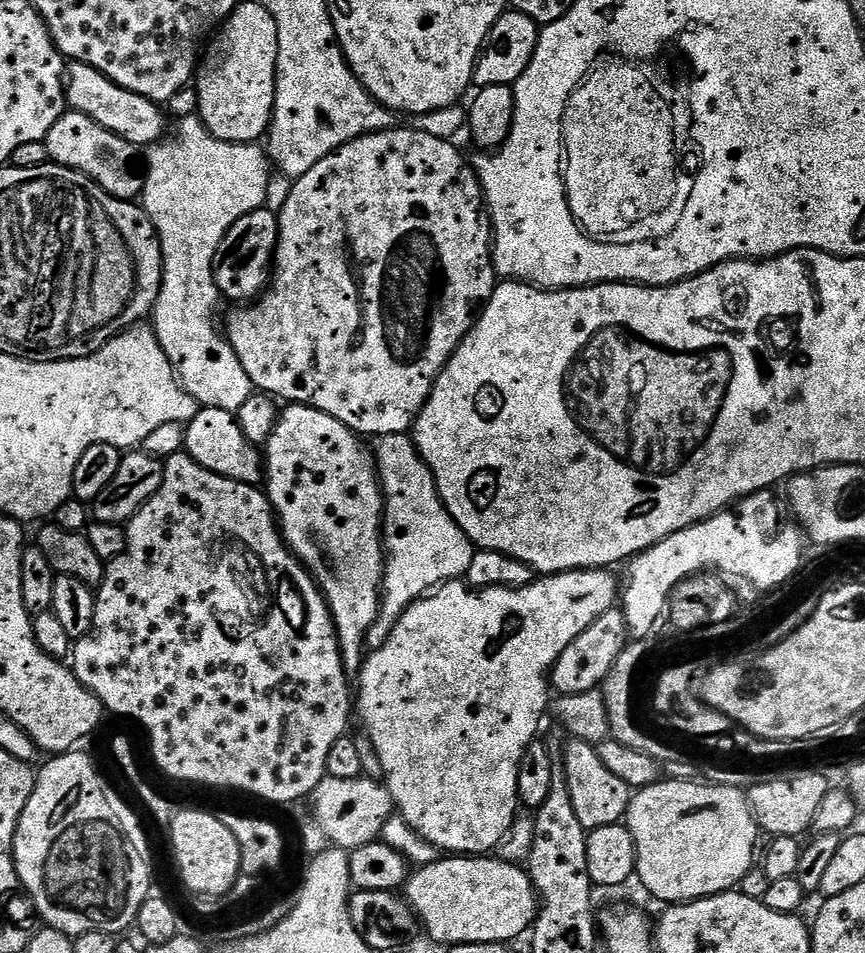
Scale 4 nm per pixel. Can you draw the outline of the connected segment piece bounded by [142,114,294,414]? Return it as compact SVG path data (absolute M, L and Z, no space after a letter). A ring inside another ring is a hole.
M196 114L183 117L179 124L180 129L173 140L165 138L151 145L146 152L142 207L156 227L156 237L160 240L160 253L164 259L160 293L150 313L150 327L162 350L166 350L166 358L170 358L170 366L176 371L176 379L186 394L205 408L236 414L242 401L242 373L238 356L234 354L225 333L216 329L216 307L222 304L222 297L214 282L212 263L222 238L239 218L265 204L270 211L279 214L282 206L286 206L286 198L290 198L294 180L283 174L270 177L272 164L265 147L259 143L234 144L216 139L209 135Z

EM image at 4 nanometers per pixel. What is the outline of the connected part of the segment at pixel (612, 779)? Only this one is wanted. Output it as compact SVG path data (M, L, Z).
M569 739L563 745L562 759L570 801L573 802L574 811L585 829L618 824L627 817L628 803L632 801L633 793L626 786L626 782L621 782L618 774L610 774L610 770L606 770L602 758L596 753L596 745L578 739Z

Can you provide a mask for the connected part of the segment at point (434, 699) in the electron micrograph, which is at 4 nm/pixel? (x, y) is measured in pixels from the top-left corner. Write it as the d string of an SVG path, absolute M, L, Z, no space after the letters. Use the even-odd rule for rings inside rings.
M586 568L586 569L584 569L584 571L582 571L582 572L560 572L560 573L558 573L558 574L557 574L557 575L556 575L556 576L546 576L546 575L541 575L541 576L540 576L540 577L539 577L539 578L537 578L537 579L535 579L535 580L533 580L533 581L532 581L532 583L530 583L530 584L527 584L527 585L526 585L526 586L522 586L522 587L521 587L521 588L482 588L482 589L479 589L479 590L477 590L477 589L475 589L475 588L473 588L473 587L471 587L471 586L469 586L469 585L468 585L468 584L467 584L467 583L465 583L465 581L464 581L464 580L463 580L463 579L458 579L458 580L450 580L450 581L448 581L448 583L446 583L446 584L442 584L442 585L440 585L440 587L439 587L439 588L437 588L437 589L435 589L435 590L433 590L433 591L431 591L431 592L429 592L429 593L428 593L428 595L427 595L427 596L424 596L424 597L422 597L422 599L420 599L420 600L415 600L415 602L414 602L414 603L413 603L413 604L412 604L412 605L410 605L410 606L409 606L409 608L408 608L408 609L406 609L406 610L405 610L405 611L404 611L404 613L403 613L403 614L402 614L402 618L398 618L398 622L397 622L397 623L396 623L396 625L395 625L395 626L394 626L394 630L391 630L391 632L390 632L390 636L389 636L389 638L387 638L387 639L386 639L386 642L385 642L385 643L384 643L384 645L383 645L383 646L382 646L382 648L381 648L381 649L374 649L374 650L372 650L372 651L369 651L369 652L368 652L368 653L367 653L367 655L365 655L365 658L364 658L364 662L363 662L363 664L361 664L361 666L360 666L360 671L359 671L359 673L358 673L358 679L360 679L360 696L359 696L359 692L358 692L358 695L357 695L357 696L356 696L356 697L355 697L355 700L354 700L354 704L355 704L355 707L356 707L356 708L357 708L357 709L358 709L358 716L359 716L359 712L360 712L360 720L361 720L361 722L362 722L362 723L364 723L364 728L365 728L365 729L364 729L364 728L363 728L363 731L364 731L364 732L365 732L365 733L366 733L366 735L367 735L367 737L368 737L368 740L369 740L369 741L370 741L370 742L374 742L374 750L378 750L378 758L382 758L382 770L383 770L383 771L384 771L384 775L385 775L385 777L386 777L386 787L387 787L387 788L388 788L388 790L389 790L389 794L391 794L391 795L392 795L392 800L393 800L393 802L394 802L394 804L395 804L395 811L396 811L396 812L397 812L397 813L398 813L398 814L399 814L399 815L400 815L400 816L401 816L401 818L403 818L403 819L404 819L404 820L405 820L405 821L406 821L406 822L407 822L407 823L408 823L408 824L409 824L409 826L410 826L410 827L412 827L412 828L413 828L413 830L414 830L414 831L415 831L415 832L416 832L416 833L417 833L417 835L419 835L419 836L421 836L421 837L422 837L422 838L423 838L423 839L424 839L424 840L425 840L425 841L426 841L426 842L428 842L428 843L430 843L430 844L432 844L432 846L433 846L433 849L436 849L436 850L439 850L439 851L440 851L440 848L441 848L441 850L442 850L442 851L441 851L441 853L444 853L444 854L463 854L463 855L465 855L465 856L479 856L479 855L481 855L481 854L488 854L488 853L491 853L491 852L492 852L492 851L493 851L493 850L496 850L496 849L499 849L499 847L500 847L500 845L501 845L501 844L503 844L503 843L504 843L504 840L505 840L505 839L506 839L506 838L507 838L507 836L508 836L508 833L509 833L509 832L511 832L511 830L512 830L512 825L513 825L513 824L515 824L515 823L516 823L516 821L517 821L517 819L518 819L518 813L516 813L516 808L517 808L517 809L519 809L519 808L520 808L520 807L521 807L521 803L520 803L520 795L519 795L519 794L518 794L518 766L519 766L519 765L520 765L520 763L521 763L521 762L522 762L522 754L526 754L526 750L527 750L527 749L528 749L528 747L530 747L530 745L532 745L532 742L533 742L533 740L535 740L535 739L537 739L537 736L538 736L538 733L539 733L539 732L536 732L536 731L538 731L538 730L539 730L539 728L540 728L540 719L542 719L542 718L543 718L543 716L544 716L544 711L545 711L545 714L546 714L546 713L547 713L547 712L548 712L548 711L549 711L549 708L550 708L550 673L551 673L551 670L552 670L552 667L554 667L554 665L556 665L556 663L557 663L557 662L558 662L558 658L562 658L562 650L566 650L566 646L570 646L570 642L574 642L574 638L578 638L578 634L582 634L582 630L586 630L586 626L590 626L590 622L594 622L594 618L602 618L602 614L606 614L606 610L610 610L610 609L611 609L611 608L612 608L612 607L613 607L613 606L614 606L614 605L615 605L615 604L616 604L616 603L617 603L617 600L618 600L618 580L617 580L617 584L616 584L616 580L615 580L615 578L614 578L614 577L612 577L612 576L611 576L611 575L612 575L612 574L613 574L613 573L612 573L612 572L611 572L611 571L609 571L609 569L607 569L607 568Z

